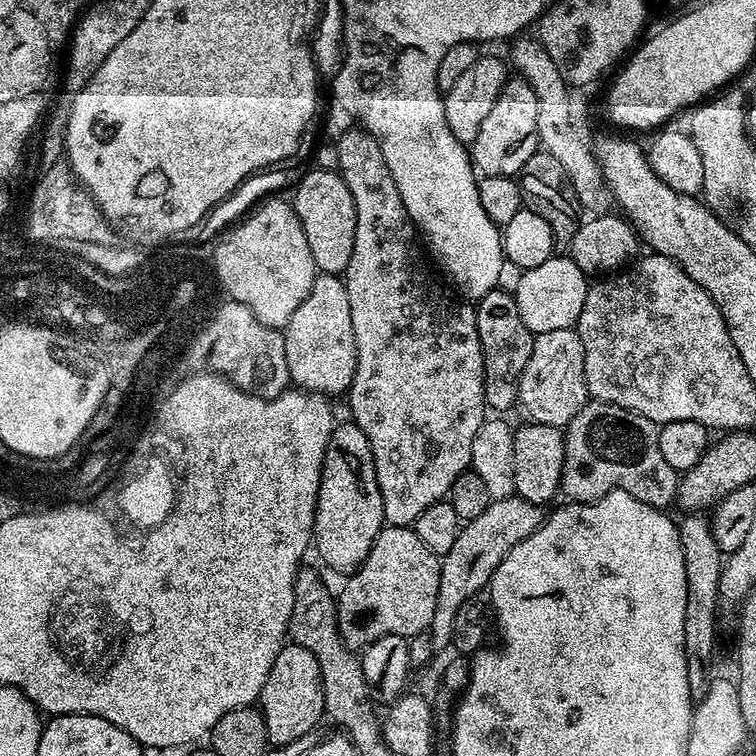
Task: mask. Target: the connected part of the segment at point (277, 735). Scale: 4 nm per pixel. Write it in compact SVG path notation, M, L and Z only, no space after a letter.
M285 643L278 658L274 658L274 666L270 666L270 678L266 678L266 686L262 686L258 707L264 713L269 745L294 742L294 738L302 738L306 730L318 727L324 716L324 695L318 662L310 650Z

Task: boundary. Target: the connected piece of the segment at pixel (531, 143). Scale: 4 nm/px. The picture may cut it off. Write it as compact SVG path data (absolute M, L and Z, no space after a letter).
M509 78L504 89L498 94L498 102L490 109L490 114L482 121L478 138L470 145L470 155L475 171L480 176L515 177L526 166L528 159L538 150L538 98L530 90L530 82L519 78Z

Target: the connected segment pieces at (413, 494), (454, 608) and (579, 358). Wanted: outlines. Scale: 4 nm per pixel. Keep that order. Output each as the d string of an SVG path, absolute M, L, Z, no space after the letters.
M353 126L341 134L340 140L337 139L335 145L338 150L338 171L344 177L346 186L356 203L354 254L350 254L348 268L342 273L346 294L350 298L350 322L354 326L354 342L356 343L356 373L346 393L346 399L348 399L348 408L352 411L351 423L357 424L362 430L362 434L366 434L366 438L370 442L370 454L374 458L378 490L382 494L384 519L391 527L406 528L415 525L418 514L422 514L422 510L426 510L426 506L434 506L434 502L445 499L450 486L454 486L454 482L463 472L469 471L472 462L474 434L478 434L478 430L484 425L486 419L482 342L478 338L475 307L460 298L451 300L436 285L435 278L428 273L428 268L424 265L423 258L420 257L421 245L418 243L416 225L406 214L406 206L402 206L402 194L398 194L398 186L394 186L394 178L390 175L390 166L386 166L386 158L382 158L382 149L379 148L376 139L365 128Z
M511 495L501 500L493 500L478 518L467 521L461 527L458 538L454 541L454 547L450 554L446 554L440 561L440 581L438 582L438 606L434 606L434 618L432 619L432 647L440 650L447 644L453 643L452 631L454 630L454 618L458 618L458 610L466 598L474 598L474 594L485 591L492 583L494 570L534 530L538 530L546 519L543 507L534 502L526 502L521 496Z
M575 327L535 333L530 362L522 370L519 407L528 411L527 419L534 424L545 424L565 429L568 423L588 403L590 397L584 373L584 351Z

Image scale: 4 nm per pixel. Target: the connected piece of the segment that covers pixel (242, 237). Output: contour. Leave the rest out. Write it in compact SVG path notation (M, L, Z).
M280 198L265 199L259 206L253 207L239 223L229 227L215 241L210 264L211 267L216 267L216 276L231 299L245 304L254 314L254 318L258 318L258 322L271 328L283 329L290 322L294 310L302 306L306 294L310 294L318 269L314 254L310 254L310 242L306 242L306 230L302 230L302 222L295 208L287 199L276 199Z

